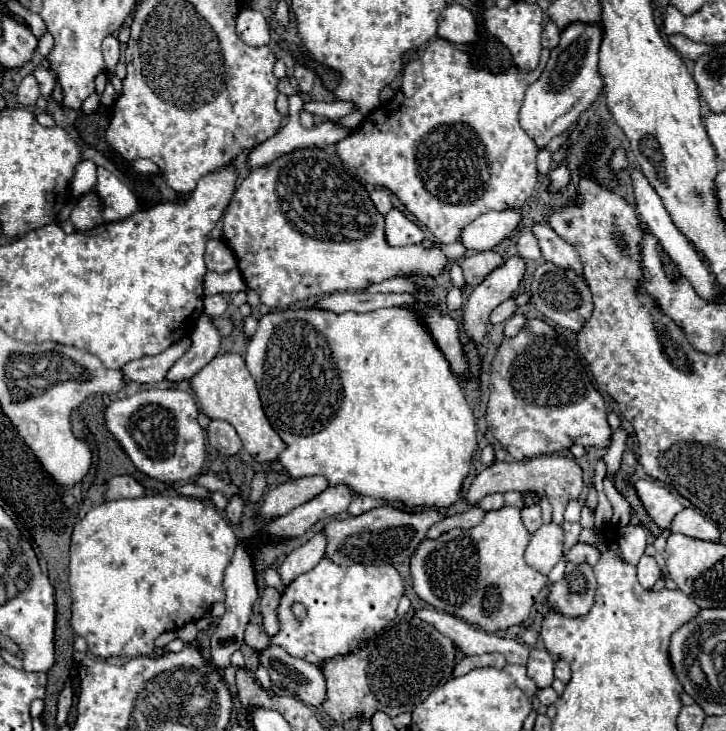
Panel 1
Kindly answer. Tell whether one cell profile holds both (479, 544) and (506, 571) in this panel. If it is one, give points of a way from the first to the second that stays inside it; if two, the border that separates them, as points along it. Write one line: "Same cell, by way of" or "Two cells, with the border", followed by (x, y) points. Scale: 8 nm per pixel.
Same cell, by way of (491, 557)

